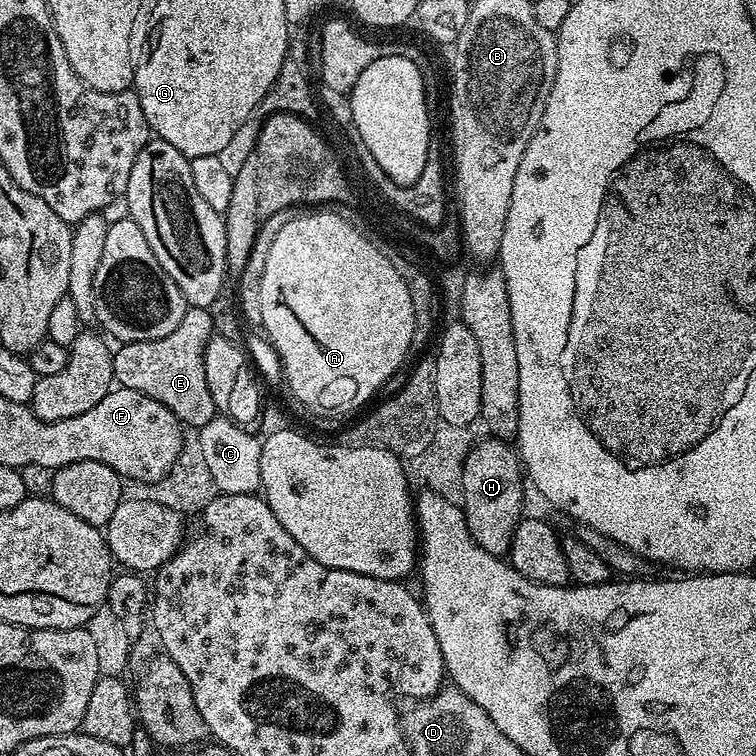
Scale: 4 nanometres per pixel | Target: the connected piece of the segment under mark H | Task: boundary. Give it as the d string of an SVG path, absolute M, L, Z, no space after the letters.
M477 439L465 460L461 480L462 507L474 542L482 546L482 550L504 558L511 553L512 539L522 519L520 511L524 508L526 476L517 449L509 441L487 439Z

